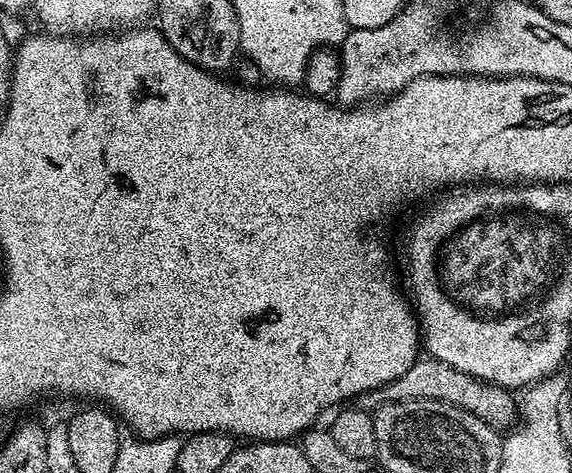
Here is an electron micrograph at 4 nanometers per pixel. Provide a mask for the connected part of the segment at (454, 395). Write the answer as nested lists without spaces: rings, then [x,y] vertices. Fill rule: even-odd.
[[[418,358],[411,366],[411,370],[407,370],[407,374],[403,374],[403,378],[397,378],[395,382],[385,385],[378,391],[365,393],[364,396],[360,397],[359,404],[362,409],[373,410],[386,402],[395,400],[434,400],[475,414],[475,418],[487,422],[492,428],[508,429],[510,427],[508,424],[513,419],[518,419],[518,409],[516,407],[481,408],[481,388],[483,389],[481,380],[471,374],[463,374],[463,370],[455,370],[455,366],[447,366],[432,358]]]

